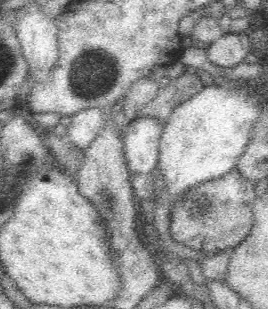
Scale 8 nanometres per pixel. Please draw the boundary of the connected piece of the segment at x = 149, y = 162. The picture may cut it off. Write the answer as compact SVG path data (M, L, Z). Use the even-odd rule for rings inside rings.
M134 119L122 131L124 159L130 173L150 174L158 165L158 147L163 133L158 119Z

